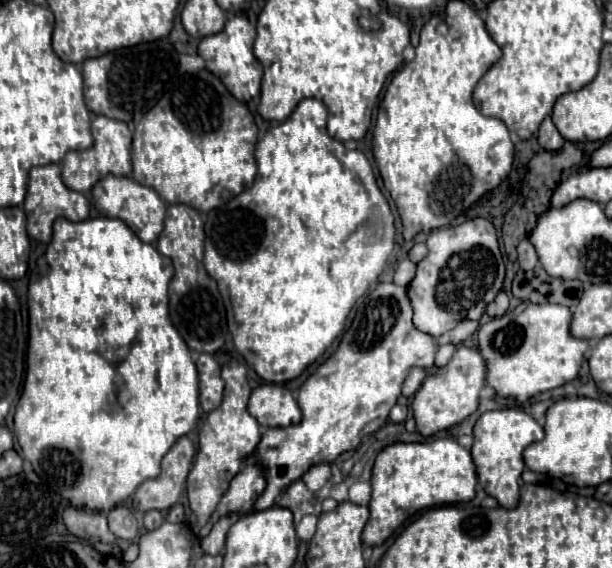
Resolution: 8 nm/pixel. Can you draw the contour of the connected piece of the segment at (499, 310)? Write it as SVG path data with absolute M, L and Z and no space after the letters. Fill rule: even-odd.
M501 292L501 294L495 298L495 302L487 308L487 314L489 314L489 316L501 316L507 308L509 308L509 300L507 300L507 296Z

